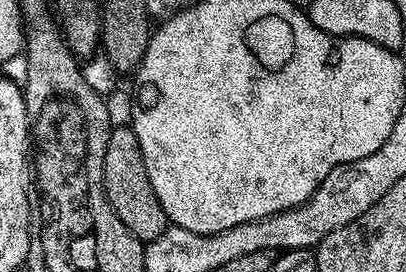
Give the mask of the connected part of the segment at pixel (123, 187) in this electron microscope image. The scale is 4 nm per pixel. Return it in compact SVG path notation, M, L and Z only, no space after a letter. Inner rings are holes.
M111 127L108 134L108 150L104 150L104 190L112 210L116 210L116 218L128 226L128 230L136 239L149 242L160 238L168 226L164 206L160 206L160 198L156 198L156 190L152 190L152 182L148 178L148 170L144 166L144 154L140 154L140 142L136 142L133 127Z

